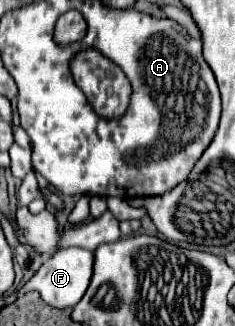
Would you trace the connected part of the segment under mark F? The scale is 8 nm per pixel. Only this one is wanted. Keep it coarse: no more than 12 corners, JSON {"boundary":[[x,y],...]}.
{"boundary":[[62,248],[17,299],[38,290],[54,308],[74,306],[90,284],[94,252]]}

